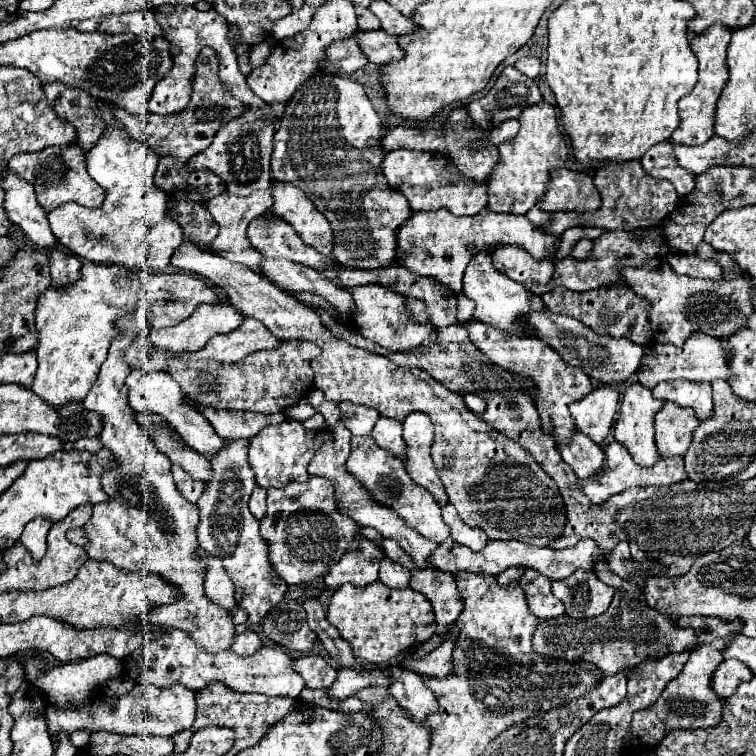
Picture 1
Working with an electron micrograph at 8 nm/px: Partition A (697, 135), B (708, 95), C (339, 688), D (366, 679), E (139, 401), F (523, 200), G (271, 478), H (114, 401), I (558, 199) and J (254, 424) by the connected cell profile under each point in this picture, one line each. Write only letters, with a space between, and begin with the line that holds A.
A B
C D
E
F
G
H
I
J

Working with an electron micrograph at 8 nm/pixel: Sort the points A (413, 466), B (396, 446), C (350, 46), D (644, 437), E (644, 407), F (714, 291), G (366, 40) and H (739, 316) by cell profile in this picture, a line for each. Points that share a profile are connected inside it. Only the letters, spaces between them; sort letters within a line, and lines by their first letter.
A
B
C
D E
F H
G

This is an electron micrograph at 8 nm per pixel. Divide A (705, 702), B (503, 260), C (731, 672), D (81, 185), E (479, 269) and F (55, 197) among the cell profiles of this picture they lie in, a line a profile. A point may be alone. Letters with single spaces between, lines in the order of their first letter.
A
B
C
D F
E

